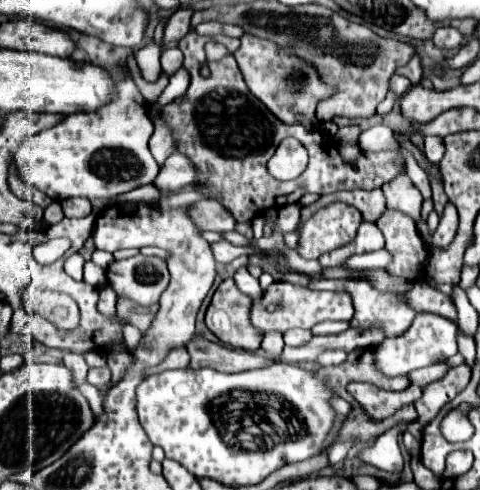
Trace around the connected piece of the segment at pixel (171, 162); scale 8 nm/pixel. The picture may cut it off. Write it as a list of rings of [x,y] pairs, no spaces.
[[[173,153],[163,163],[153,185],[193,185],[195,183],[195,167],[181,153]]]

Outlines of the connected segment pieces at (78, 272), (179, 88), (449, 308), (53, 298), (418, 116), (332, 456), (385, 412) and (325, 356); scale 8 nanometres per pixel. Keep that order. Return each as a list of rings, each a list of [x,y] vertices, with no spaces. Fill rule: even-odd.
[[[79,253],[67,257],[67,259],[65,259],[65,273],[71,275],[75,281],[82,281],[84,263],[85,260]]]
[[[179,69],[177,73],[171,75],[169,85],[167,85],[165,91],[159,95],[157,103],[159,103],[159,105],[167,105],[167,103],[171,103],[171,101],[175,101],[175,99],[181,99],[181,97],[185,95],[185,91],[187,91],[187,85],[189,85],[187,71],[185,71],[185,69]]]
[[[415,283],[413,289],[407,293],[407,301],[413,305],[417,313],[427,311],[427,313],[439,313],[441,317],[449,317],[451,321],[457,319],[457,309],[453,301],[441,291],[429,287],[427,283]]]
[[[39,291],[33,313],[51,321],[59,329],[75,329],[75,325],[79,325],[77,303],[71,301],[67,293]]]
[[[413,87],[401,99],[400,108],[405,117],[411,117],[419,123],[429,123],[445,111],[445,93],[425,87]]]
[[[337,443],[337,445],[333,445],[333,447],[329,449],[329,463],[333,465],[333,463],[343,461],[345,455],[347,455],[347,451],[351,449],[351,445],[355,445],[355,443]]]
[[[365,383],[365,413],[373,423],[383,421],[403,405],[417,401],[419,397],[421,397],[421,387],[417,385],[411,385],[403,391],[385,391],[377,389],[371,383]]]
[[[327,349],[325,353],[319,355],[317,363],[319,363],[321,367],[327,367],[327,365],[341,365],[345,359],[347,359],[347,353],[345,353],[345,351],[341,351],[341,349]]]

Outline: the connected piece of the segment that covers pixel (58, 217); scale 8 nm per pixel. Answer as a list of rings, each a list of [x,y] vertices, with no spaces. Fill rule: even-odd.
[[[53,201],[53,203],[48,205],[43,210],[42,221],[49,225],[56,224],[59,221],[61,221],[63,218],[64,218],[64,214],[63,214],[60,202],[58,201]]]

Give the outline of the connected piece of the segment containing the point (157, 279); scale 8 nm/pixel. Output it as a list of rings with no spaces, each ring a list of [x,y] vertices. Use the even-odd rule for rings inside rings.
[[[145,255],[113,261],[107,267],[107,283],[117,297],[127,297],[139,305],[153,305],[169,285],[167,263]]]

